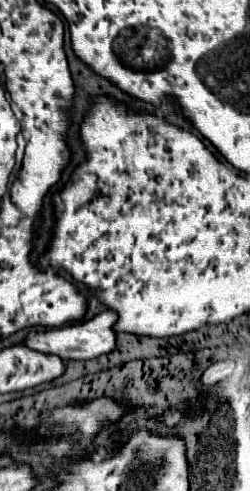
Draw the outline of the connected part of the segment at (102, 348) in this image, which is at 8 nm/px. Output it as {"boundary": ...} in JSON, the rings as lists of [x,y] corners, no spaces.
{"boundary":[[[104,311],[104,313],[100,313],[88,321],[66,325],[62,329],[52,329],[46,333],[30,333],[24,345],[28,345],[34,351],[40,351],[40,353],[60,355],[64,361],[68,361],[68,359],[78,359],[78,361],[96,359],[96,357],[106,355],[106,353],[116,349],[116,333],[114,333],[116,321],[118,321],[118,313]]]}

